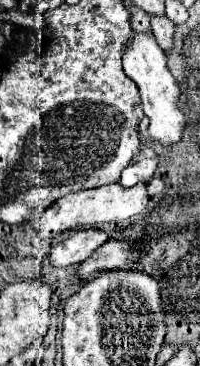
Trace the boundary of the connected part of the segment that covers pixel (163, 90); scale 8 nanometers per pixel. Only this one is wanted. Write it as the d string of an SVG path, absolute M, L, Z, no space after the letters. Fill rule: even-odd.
M134 32L132 38L128 38L128 42L124 46L124 54L122 54L122 64L124 64L124 72L140 88L142 108L144 108L144 114L150 118L148 134L164 146L178 142L182 136L182 128L184 128L184 116L176 106L180 90L176 86L174 76L170 74L170 70L166 66L164 50L160 50L160 46L156 46L156 38L152 38L152 32L148 32L148 34Z

